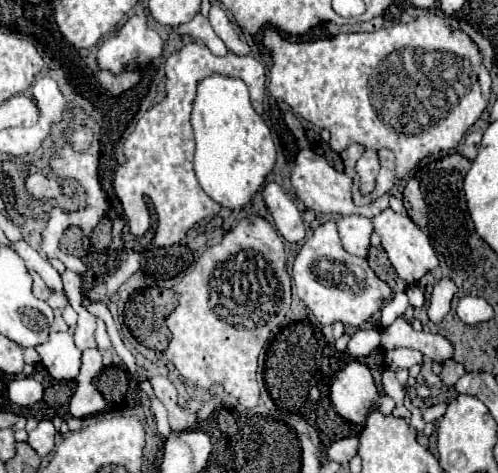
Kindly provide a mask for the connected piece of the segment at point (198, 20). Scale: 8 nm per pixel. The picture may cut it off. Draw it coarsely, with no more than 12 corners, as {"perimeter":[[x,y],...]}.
{"perimeter":[[198,13],[175,31],[204,43],[214,55],[228,53],[208,19]]}

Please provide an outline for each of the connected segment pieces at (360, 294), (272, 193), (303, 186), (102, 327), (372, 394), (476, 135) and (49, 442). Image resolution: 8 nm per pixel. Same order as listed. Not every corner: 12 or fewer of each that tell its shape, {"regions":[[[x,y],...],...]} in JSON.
{"regions":[[[334,221],[292,265],[296,295],[324,327],[360,327],[392,295]],[[278,183],[262,187],[264,203],[286,241],[304,237],[302,215]],[[312,149],[298,151],[290,171],[296,197],[330,215],[376,217],[372,205],[352,203],[352,179]],[[97,319],[95,341],[97,348],[111,346],[103,320]],[[348,363],[330,379],[336,413],[366,425],[374,407],[384,415],[394,399],[378,395],[370,369]],[[472,131],[464,139],[462,155],[476,159],[482,133]],[[40,421],[28,445],[46,457],[54,449],[54,425]]]}

